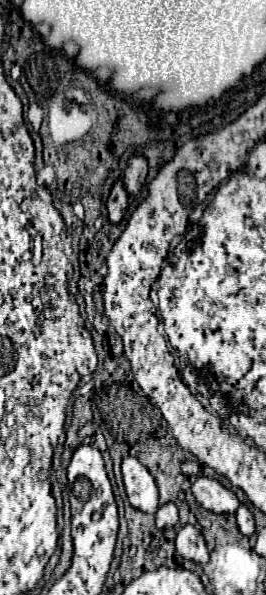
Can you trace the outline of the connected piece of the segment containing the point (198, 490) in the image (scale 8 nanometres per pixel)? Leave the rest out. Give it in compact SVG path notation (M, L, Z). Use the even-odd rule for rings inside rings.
M199 476L193 484L193 494L203 508L215 514L235 514L235 510L239 508L237 496L215 478Z

